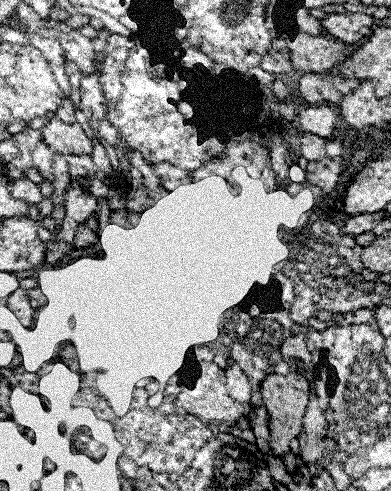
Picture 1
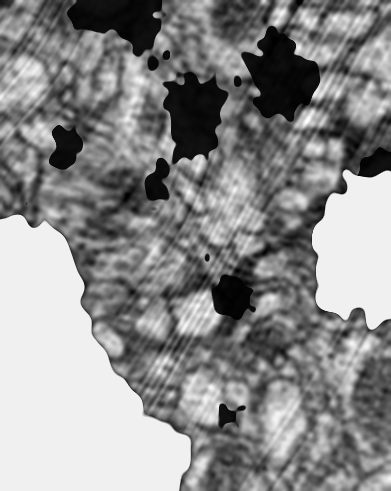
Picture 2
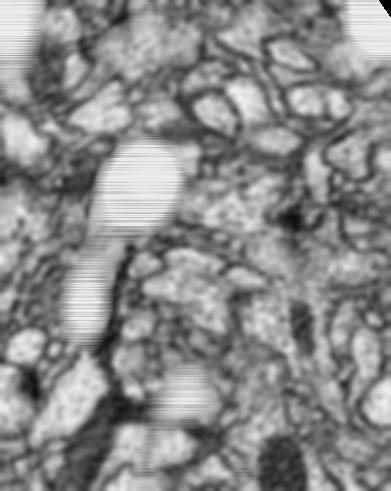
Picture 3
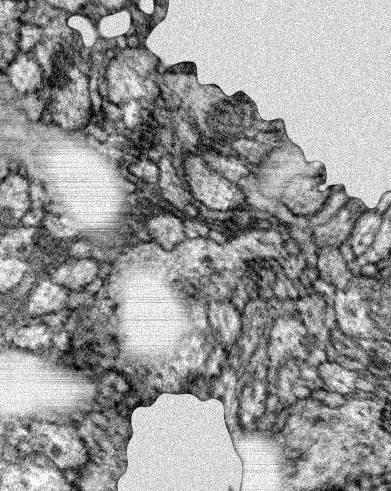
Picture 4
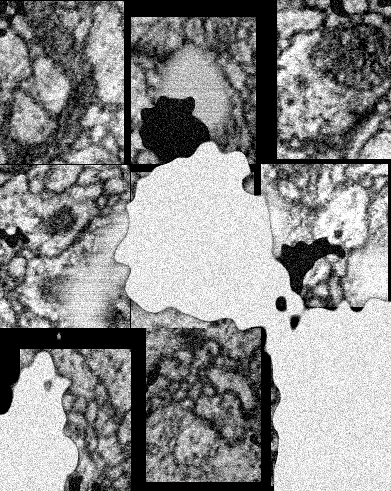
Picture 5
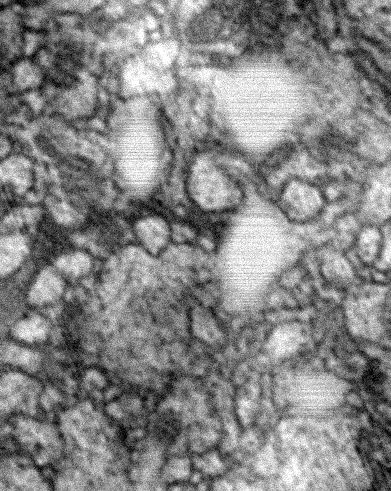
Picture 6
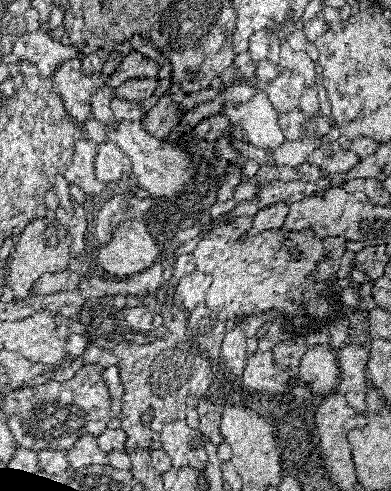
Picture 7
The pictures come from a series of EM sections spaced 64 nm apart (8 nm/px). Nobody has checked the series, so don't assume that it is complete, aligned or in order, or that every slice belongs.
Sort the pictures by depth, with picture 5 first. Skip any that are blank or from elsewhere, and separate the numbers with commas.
5, 3, 2, 1, 7, 6, 4

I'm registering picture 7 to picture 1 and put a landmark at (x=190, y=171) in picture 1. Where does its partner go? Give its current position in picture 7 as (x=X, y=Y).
(x=271, y=235)

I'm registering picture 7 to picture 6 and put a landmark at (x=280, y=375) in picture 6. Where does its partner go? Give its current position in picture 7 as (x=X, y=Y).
(x=298, y=129)

